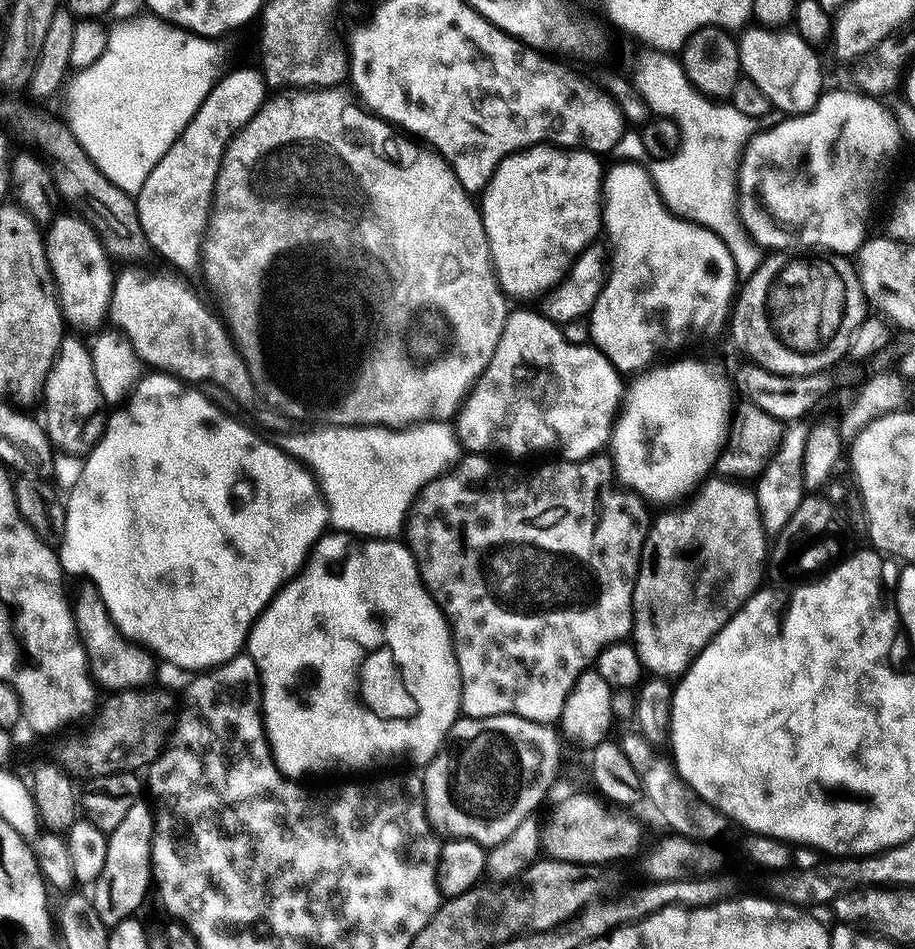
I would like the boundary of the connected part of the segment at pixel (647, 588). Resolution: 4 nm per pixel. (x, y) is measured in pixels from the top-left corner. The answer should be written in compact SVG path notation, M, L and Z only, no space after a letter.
M709 478L704 481L691 499L683 506L676 506L671 510L661 512L664 513L657 520L655 517L651 521L648 538L644 543L644 559L640 564L640 573L636 576L634 602L632 603L632 635L630 640L631 643L635 644L645 669L653 677L679 678L687 672L688 667L698 658L698 654L702 654L704 647L714 637L720 635L721 630L726 626L726 622L730 622L732 615L761 587L762 581L760 579L764 576L764 564L766 568L766 561L770 556L770 540L769 537L764 535L764 527L762 526L762 518L759 517L755 491L732 478Z

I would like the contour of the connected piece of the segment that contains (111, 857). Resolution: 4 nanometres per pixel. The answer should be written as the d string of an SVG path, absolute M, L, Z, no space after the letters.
M151 803L135 804L122 818L118 826L108 833L106 863L102 874L98 874L95 884L90 888L90 899L98 918L108 929L123 920L133 919L148 896L148 887L153 887L152 879L152 835L156 829L156 818Z

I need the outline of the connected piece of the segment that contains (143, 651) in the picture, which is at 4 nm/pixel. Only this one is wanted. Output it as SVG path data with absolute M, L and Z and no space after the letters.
M84 582L80 589L74 592L72 616L76 619L76 629L84 644L84 652L88 656L88 670L92 679L101 689L108 690L139 690L149 687L156 676L158 660L141 644L128 640L110 618L106 610L106 602L102 602L100 591L91 582Z

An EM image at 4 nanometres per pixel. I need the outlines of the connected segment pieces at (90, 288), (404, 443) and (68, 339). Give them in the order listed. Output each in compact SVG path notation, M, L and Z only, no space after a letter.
M57 215L47 225L44 249L48 255L52 281L56 284L56 298L60 301L65 325L80 334L95 333L101 327L99 324L107 318L108 307L112 304L114 264L102 246L99 234L79 215L68 215L72 216Z
M429 420L402 428L383 426L322 426L300 440L298 459L313 476L328 507L328 523L337 532L357 538L387 540L404 531L408 512L417 494L434 478L443 476L459 461L462 445L456 429L443 420Z
M68 334L60 344L60 352L44 383L42 423L48 433L48 441L57 453L65 452L68 456L83 458L100 440L109 413L102 398L102 390L98 390L98 378L94 378L94 362L89 345L79 339L83 340L79 335Z

